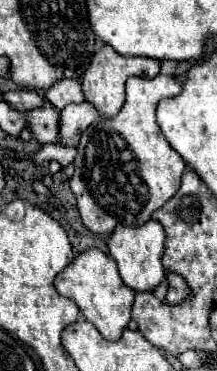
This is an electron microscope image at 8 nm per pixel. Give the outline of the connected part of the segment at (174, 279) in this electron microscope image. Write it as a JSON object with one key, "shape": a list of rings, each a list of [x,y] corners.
{"shape":[[[165,272],[165,280],[167,280],[167,284],[169,284],[169,292],[167,292],[165,300],[167,300],[169,304],[177,304],[177,302],[189,298],[191,292],[189,292],[185,280],[183,280],[179,274],[175,274],[175,272]]]}

